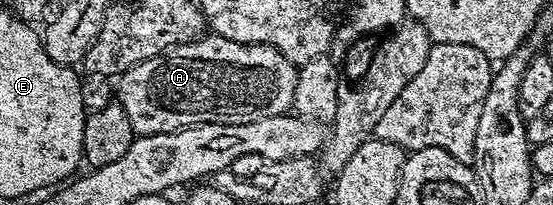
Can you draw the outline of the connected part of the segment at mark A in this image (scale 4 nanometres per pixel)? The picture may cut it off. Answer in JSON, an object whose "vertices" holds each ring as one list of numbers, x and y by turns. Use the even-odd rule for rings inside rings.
{"vertices":[[205,34,198,40,175,45,156,57,146,58,120,74,118,103,126,110,126,118,130,118,130,126,137,137,177,132,195,124,258,122,258,118,283,116,292,108,297,71,297,65,270,46,230,42,230,38]]}

